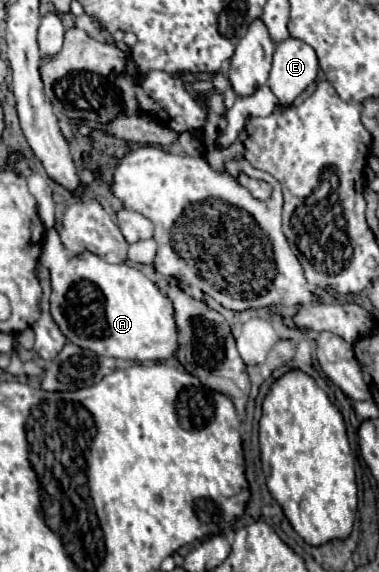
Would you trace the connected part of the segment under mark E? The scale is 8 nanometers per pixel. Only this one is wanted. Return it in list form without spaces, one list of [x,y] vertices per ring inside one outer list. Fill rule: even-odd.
[[[289,38],[275,48],[269,88],[283,106],[289,106],[317,78],[317,54],[301,40]]]

